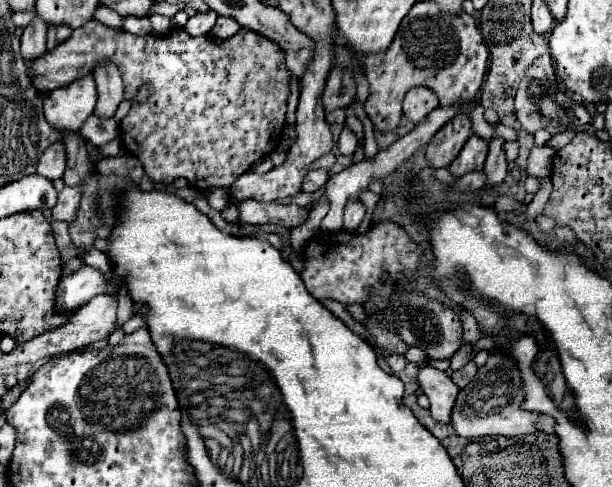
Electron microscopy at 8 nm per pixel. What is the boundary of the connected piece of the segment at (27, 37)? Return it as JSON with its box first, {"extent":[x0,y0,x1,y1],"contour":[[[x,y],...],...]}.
{"extent":[21,18,47,62],"contour":[[[35,18],[21,36],[21,56],[27,62],[33,62],[35,58],[41,58],[45,54],[45,34],[47,34],[47,26],[45,22],[41,22],[41,18]]]}

